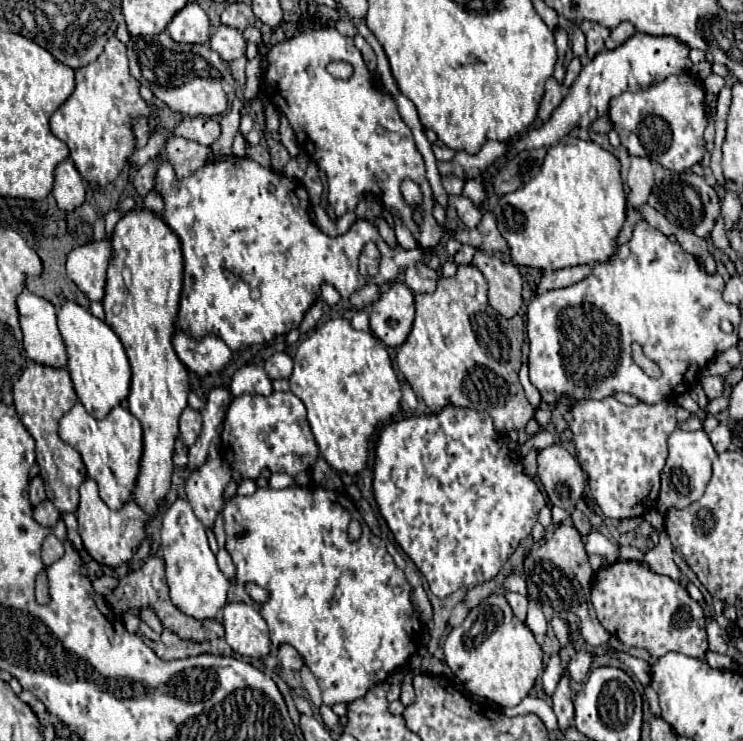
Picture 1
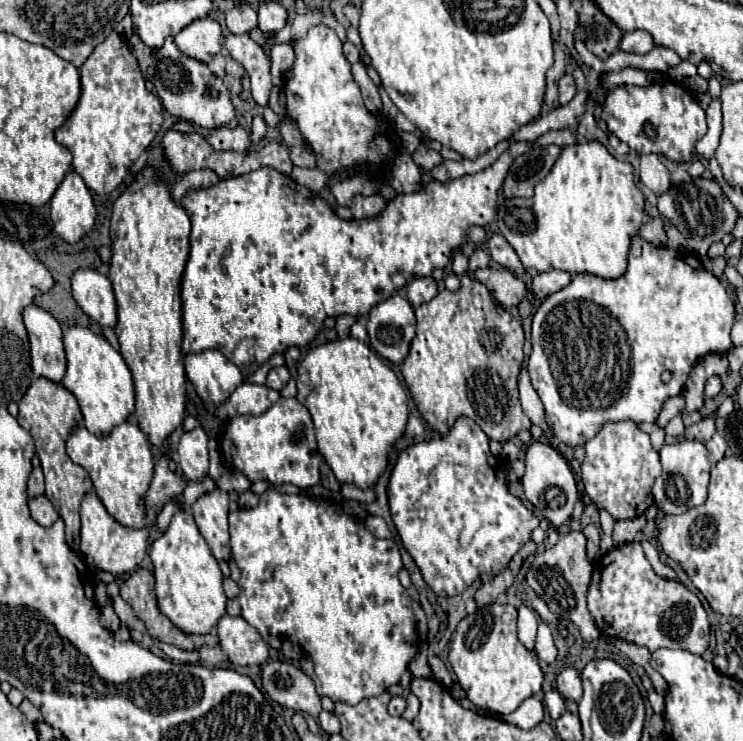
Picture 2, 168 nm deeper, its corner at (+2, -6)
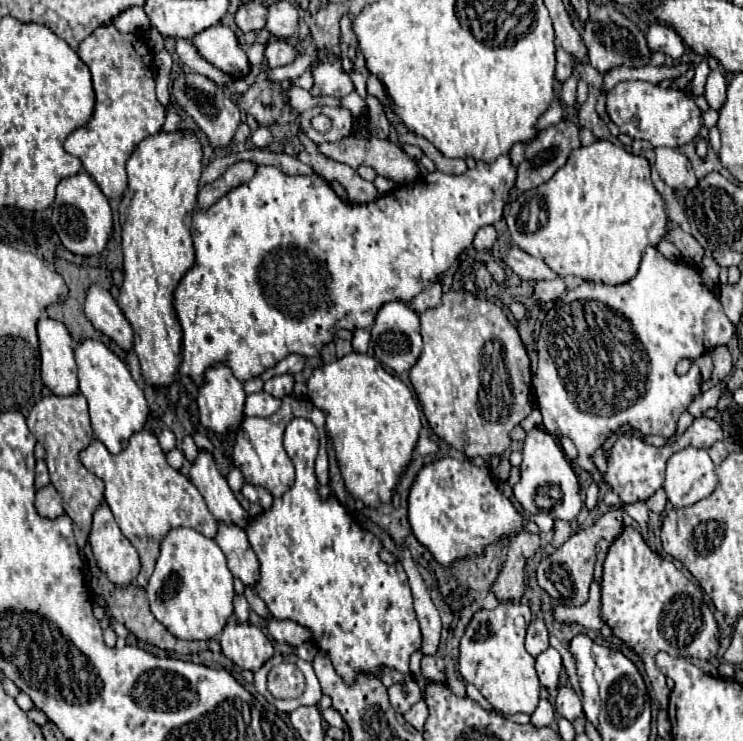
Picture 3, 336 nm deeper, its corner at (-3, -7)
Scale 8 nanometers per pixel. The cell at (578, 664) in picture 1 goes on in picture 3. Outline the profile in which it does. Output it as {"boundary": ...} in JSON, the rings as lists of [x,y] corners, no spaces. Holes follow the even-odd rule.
{"boundary":[[[560,687],[558,697],[556,697],[556,713],[568,721],[574,721],[576,717],[582,715],[582,703],[580,697],[576,695],[576,691],[572,687]]]}

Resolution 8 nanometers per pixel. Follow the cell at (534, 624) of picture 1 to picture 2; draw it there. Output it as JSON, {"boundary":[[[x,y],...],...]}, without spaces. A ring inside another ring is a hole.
{"boundary":[[[541,620],[539,622],[539,628],[537,628],[537,638],[535,638],[535,654],[539,656],[541,662],[545,664],[551,664],[557,656],[557,648],[553,644],[553,636],[551,636],[551,630],[549,626]]]}

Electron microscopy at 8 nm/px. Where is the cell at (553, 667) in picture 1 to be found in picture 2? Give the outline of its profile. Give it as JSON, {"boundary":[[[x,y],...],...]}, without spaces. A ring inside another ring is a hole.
{"boundary":[[[557,688],[547,690],[543,702],[545,702],[545,706],[547,706],[547,710],[549,710],[549,714],[551,714],[553,720],[557,720],[565,712],[565,700],[561,698],[561,694],[559,694]]]}

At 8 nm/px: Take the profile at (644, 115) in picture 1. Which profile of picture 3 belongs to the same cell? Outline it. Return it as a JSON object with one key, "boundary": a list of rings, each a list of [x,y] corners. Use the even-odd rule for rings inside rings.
{"boundary":[[[624,81],[610,89],[606,111],[622,133],[632,139],[646,139],[652,147],[682,147],[700,133],[702,125],[702,111],[686,91],[662,89],[644,81]]]}

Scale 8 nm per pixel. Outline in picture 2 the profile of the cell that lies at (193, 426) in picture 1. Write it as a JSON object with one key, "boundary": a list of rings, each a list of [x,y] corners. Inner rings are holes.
{"boundary":[[[195,428],[181,436],[179,458],[181,458],[179,466],[189,480],[197,482],[207,474],[209,456],[207,456],[207,434],[203,432],[203,428]]]}

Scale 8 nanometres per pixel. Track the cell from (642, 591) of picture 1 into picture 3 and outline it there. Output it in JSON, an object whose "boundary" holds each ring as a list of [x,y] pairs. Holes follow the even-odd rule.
{"boundary":[[[630,525],[622,529],[622,533],[614,539],[614,543],[608,549],[608,555],[604,559],[604,575],[602,575],[602,621],[612,629],[612,633],[622,639],[628,647],[632,647],[640,659],[644,661],[645,672],[650,677],[650,682],[656,699],[660,701],[660,707],[666,709],[668,695],[671,691],[666,686],[666,677],[659,671],[654,663],[654,657],[658,651],[666,651],[670,655],[692,655],[698,659],[712,661],[718,651],[718,627],[712,611],[704,603],[704,593],[700,587],[696,587],[690,579],[684,577],[684,573],[668,559],[654,553],[644,537]]]}

